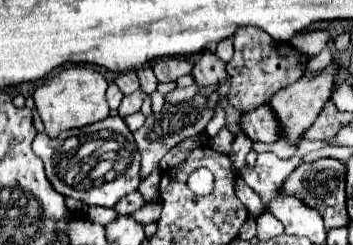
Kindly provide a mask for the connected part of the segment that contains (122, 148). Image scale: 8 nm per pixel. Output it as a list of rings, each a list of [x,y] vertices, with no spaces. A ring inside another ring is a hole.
[[[115,115],[107,117],[103,121],[85,125],[81,129],[69,129],[63,131],[59,137],[51,139],[45,133],[39,133],[33,141],[33,151],[37,157],[45,163],[45,173],[51,185],[65,197],[73,197],[85,205],[101,205],[101,207],[113,207],[121,197],[127,193],[137,191],[141,175],[141,157],[137,151],[137,143],[133,139],[133,133],[125,125],[125,121]],[[103,159],[113,159],[115,167],[113,171],[101,171],[93,173],[91,165]]]

